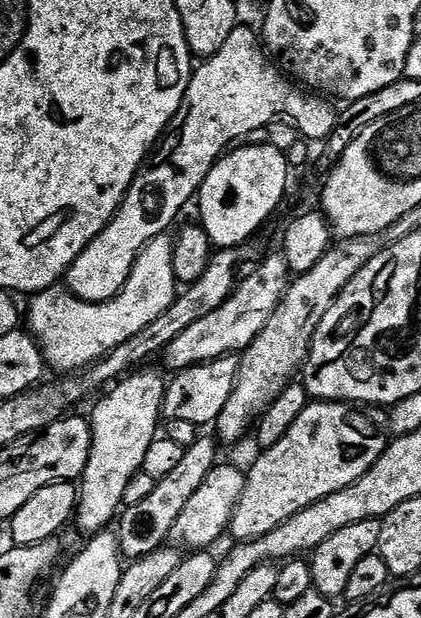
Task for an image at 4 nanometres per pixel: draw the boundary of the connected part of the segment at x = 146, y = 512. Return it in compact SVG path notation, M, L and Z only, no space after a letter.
M200 434L199 438L193 441L193 445L184 450L181 462L170 471L169 477L156 482L153 493L149 493L149 497L145 497L145 501L132 507L122 508L117 519L117 534L119 554L123 556L124 560L130 561L145 557L170 540L173 525L177 521L177 517L181 517L181 512L184 511L185 504L189 502L189 497L193 497L193 493L197 493L197 489L201 489L205 477L209 477L211 470L220 462L219 450L221 447L214 434Z

